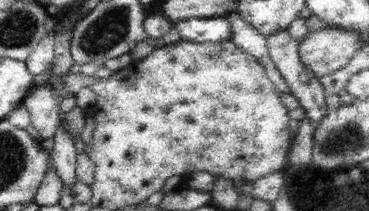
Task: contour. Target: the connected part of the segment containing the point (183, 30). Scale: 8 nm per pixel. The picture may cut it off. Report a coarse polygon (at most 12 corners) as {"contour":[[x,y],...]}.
{"contour":[[226,17],[175,21],[180,38],[198,43],[230,41]]}

